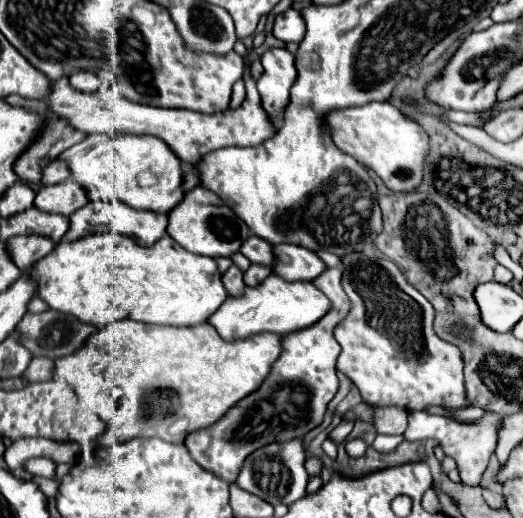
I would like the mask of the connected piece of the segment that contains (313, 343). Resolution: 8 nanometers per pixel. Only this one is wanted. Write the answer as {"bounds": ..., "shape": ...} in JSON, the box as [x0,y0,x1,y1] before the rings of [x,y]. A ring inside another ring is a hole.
{"bounds":[184,267,350,483],"shape":[[[328,267],[322,277],[312,281],[332,301],[332,309],[320,321],[316,321],[316,325],[282,337],[280,357],[274,361],[260,389],[240,399],[232,409],[228,409],[224,417],[220,417],[220,421],[216,421],[216,425],[188,433],[184,445],[192,459],[206,471],[210,469],[210,473],[218,475],[220,479],[234,483],[244,459],[256,449],[276,441],[292,441],[296,437],[302,439],[308,431],[322,423],[326,405],[338,391],[336,359],[340,355],[340,345],[334,339],[332,329],[340,319],[346,317],[350,307],[350,301],[340,285],[340,277],[342,271],[338,267]],[[280,399],[282,405],[278,407]]]}

